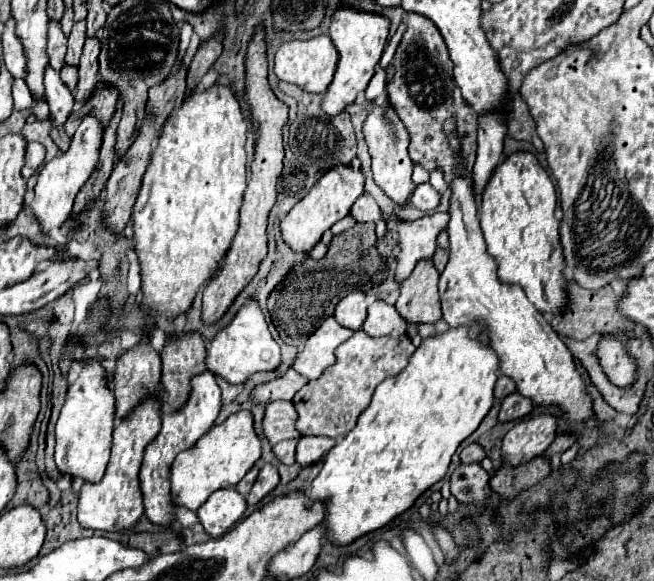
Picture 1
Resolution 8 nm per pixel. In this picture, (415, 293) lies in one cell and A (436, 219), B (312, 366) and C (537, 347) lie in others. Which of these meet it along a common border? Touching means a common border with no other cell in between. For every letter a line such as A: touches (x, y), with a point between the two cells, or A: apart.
A: touches (414, 268)
B: apart
C: touches (439, 295)

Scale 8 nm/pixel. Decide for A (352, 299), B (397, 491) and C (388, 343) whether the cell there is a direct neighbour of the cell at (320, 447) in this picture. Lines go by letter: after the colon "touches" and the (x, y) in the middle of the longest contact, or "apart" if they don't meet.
A: apart
B: touches (330, 449)
C: touches (320, 435)

